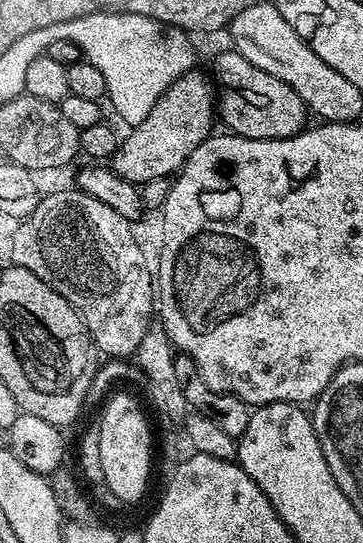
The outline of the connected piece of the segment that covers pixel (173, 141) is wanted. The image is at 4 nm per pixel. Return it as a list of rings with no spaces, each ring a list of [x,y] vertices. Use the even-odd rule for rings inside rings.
[[[200,68],[190,69],[181,78],[174,80],[170,88],[166,88],[158,104],[154,104],[154,108],[150,110],[150,116],[146,116],[142,124],[131,127],[124,140],[117,145],[110,159],[110,169],[113,172],[128,182],[143,184],[159,178],[171,179],[182,169],[188,157],[194,152],[194,148],[198,148],[198,144],[212,137],[214,133],[212,121],[215,123],[218,118],[218,98],[214,93],[214,82],[207,73],[205,74]]]

